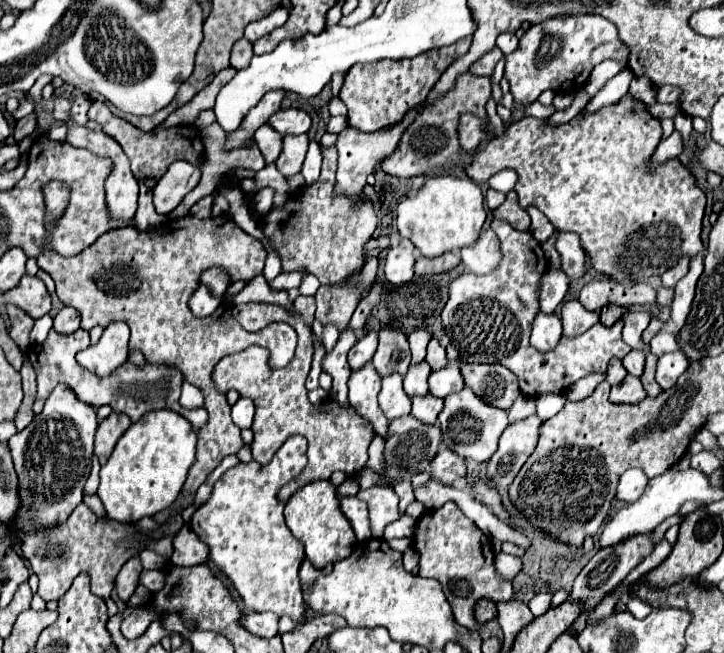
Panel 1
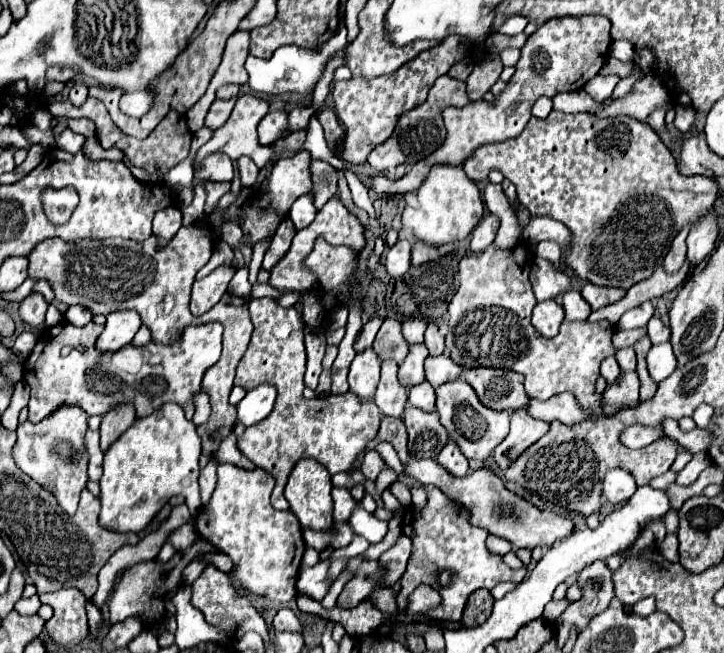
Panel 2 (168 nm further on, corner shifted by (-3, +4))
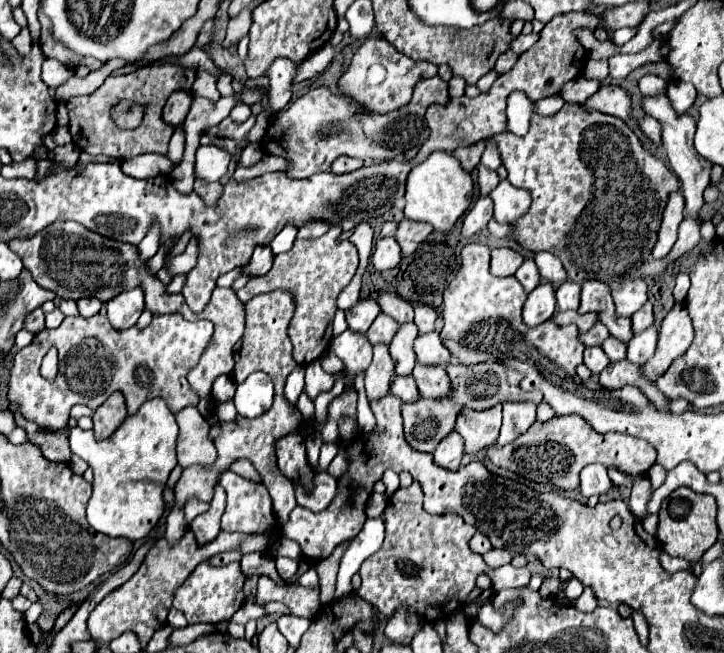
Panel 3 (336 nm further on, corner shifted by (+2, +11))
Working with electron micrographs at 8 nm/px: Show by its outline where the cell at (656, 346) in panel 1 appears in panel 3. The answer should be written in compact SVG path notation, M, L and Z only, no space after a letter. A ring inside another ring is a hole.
M646 302L636 314L632 314L632 332L644 332L646 328L650 328L654 322L652 318L652 302Z

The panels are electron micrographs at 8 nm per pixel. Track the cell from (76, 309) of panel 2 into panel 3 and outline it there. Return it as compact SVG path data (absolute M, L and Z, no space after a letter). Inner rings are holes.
M80 298L78 300L78 310L80 310L80 314L84 316L84 318L88 318L88 316L94 316L94 314L98 314L100 312L100 308L102 308L102 300L96 300L96 298Z

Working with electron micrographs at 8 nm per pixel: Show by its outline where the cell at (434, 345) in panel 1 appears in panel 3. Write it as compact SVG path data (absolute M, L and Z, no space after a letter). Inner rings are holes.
M414 304L414 324L418 326L418 332L420 334L426 334L426 332L432 332L434 330L434 322L436 322L436 312L432 306L428 304Z

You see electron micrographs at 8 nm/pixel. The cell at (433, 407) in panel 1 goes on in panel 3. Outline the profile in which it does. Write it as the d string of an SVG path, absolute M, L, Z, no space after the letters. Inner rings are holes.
M396 376L392 380L390 392L394 396L398 396L402 402L414 402L416 398L420 398L418 388L416 388L416 382L414 382L412 376Z

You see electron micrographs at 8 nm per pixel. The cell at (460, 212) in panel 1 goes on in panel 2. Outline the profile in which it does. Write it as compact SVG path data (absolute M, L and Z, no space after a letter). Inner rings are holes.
M437 165L417 191L417 207L403 209L403 229L409 229L413 237L429 243L453 243L463 241L483 219L483 199L477 185L465 175L461 167Z

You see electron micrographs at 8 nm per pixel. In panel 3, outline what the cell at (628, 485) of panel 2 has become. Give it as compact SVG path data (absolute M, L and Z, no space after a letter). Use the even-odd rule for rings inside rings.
M590 464L580 472L578 492L584 498L590 498L592 494L604 494L610 488L612 488L612 482L608 478L608 468L604 464Z

